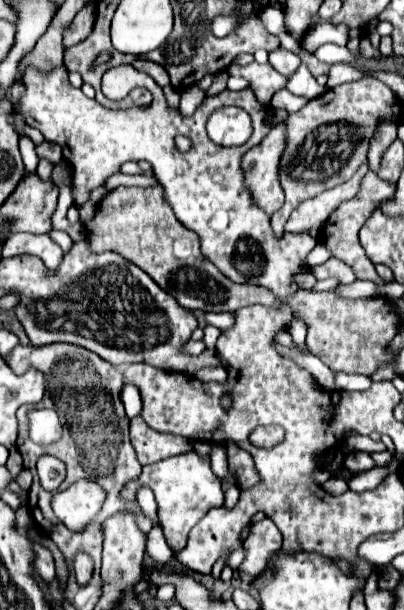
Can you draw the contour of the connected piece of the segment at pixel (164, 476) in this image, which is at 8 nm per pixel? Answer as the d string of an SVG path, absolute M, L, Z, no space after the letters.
M184 452L178 456L170 456L168 460L160 460L148 466L142 466L142 474L136 480L130 480L126 488L122 488L122 500L132 502L136 498L136 490L140 486L148 486L154 492L154 498L158 502L160 522L164 536L168 540L168 546L172 552L180 552L188 540L190 528L214 506L222 506L224 492L220 488L220 480L210 470L210 458L192 452Z

